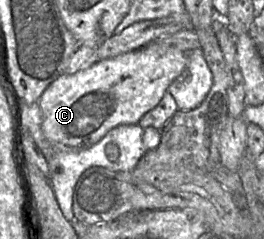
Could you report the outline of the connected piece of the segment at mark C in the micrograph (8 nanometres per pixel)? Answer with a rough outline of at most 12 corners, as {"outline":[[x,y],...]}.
{"outline":[[152,42],[61,75],[38,100],[61,150],[137,124],[185,71]]}

